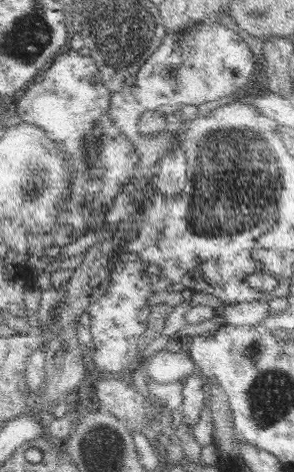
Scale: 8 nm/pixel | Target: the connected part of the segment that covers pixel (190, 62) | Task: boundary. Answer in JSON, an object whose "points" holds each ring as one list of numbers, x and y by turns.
{"points":[[221,18,204,19,202,24,196,24,186,34,166,34,162,44,150,59,139,69,136,74,137,80,132,88,125,85,123,91,114,92,110,103,110,119,116,123,118,129,126,135,126,139,132,141,132,145,138,148,141,164,136,172,134,186,125,188,114,198,109,211,112,212,110,224,119,222,118,218,126,218,136,214,140,208,144,208,132,194,136,190,142,190,146,182,150,180,154,172,150,168,156,167,152,162,158,162,158,147,150,142,149,136,143,135,138,130,140,116,149,110,160,111,173,116,176,110,183,106,200,106,234,94,240,88,246,88,254,71,255,57,245,39,229,30,221,23]]}

